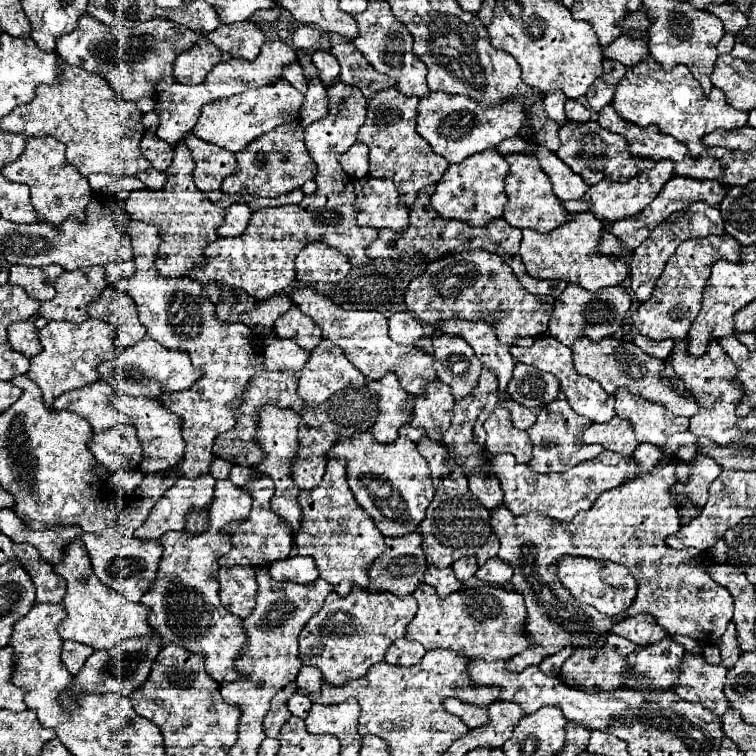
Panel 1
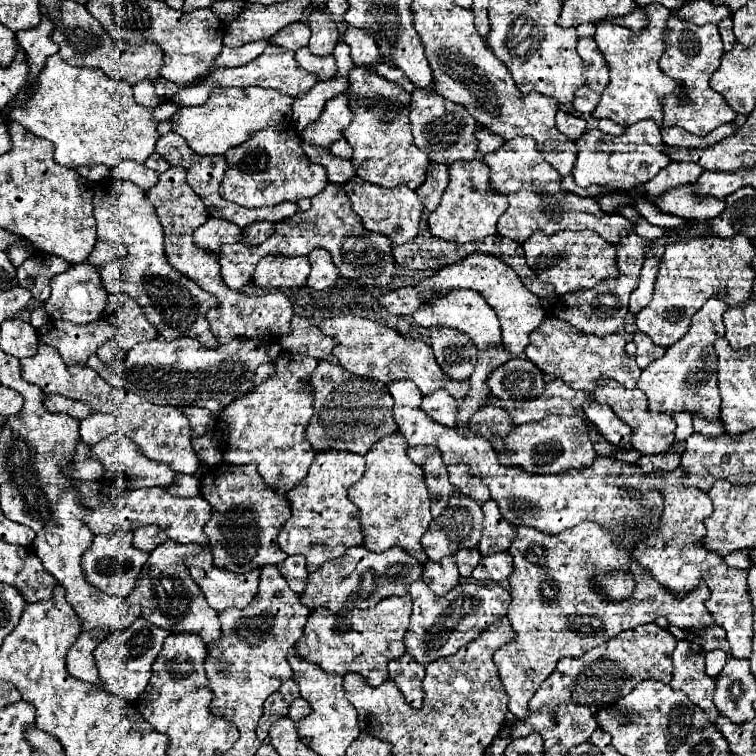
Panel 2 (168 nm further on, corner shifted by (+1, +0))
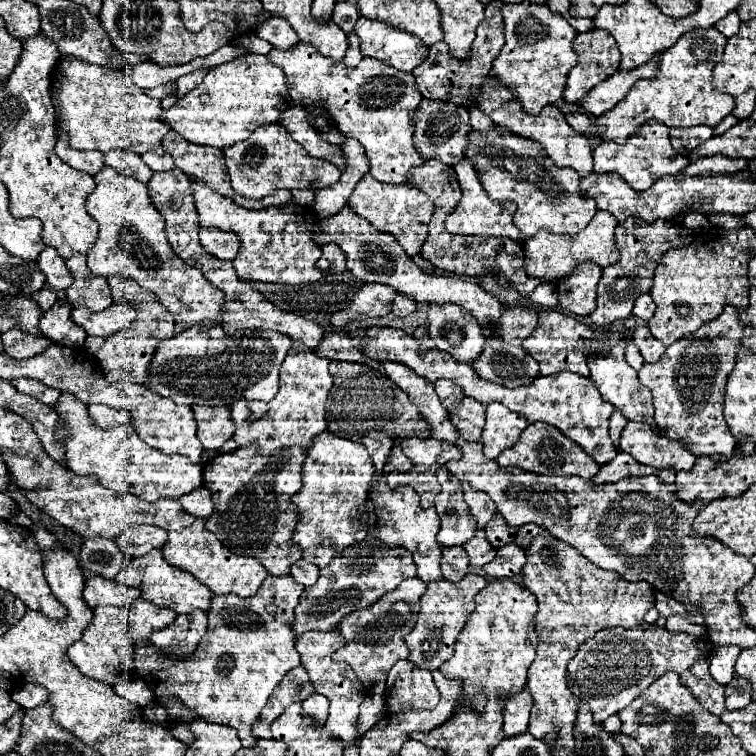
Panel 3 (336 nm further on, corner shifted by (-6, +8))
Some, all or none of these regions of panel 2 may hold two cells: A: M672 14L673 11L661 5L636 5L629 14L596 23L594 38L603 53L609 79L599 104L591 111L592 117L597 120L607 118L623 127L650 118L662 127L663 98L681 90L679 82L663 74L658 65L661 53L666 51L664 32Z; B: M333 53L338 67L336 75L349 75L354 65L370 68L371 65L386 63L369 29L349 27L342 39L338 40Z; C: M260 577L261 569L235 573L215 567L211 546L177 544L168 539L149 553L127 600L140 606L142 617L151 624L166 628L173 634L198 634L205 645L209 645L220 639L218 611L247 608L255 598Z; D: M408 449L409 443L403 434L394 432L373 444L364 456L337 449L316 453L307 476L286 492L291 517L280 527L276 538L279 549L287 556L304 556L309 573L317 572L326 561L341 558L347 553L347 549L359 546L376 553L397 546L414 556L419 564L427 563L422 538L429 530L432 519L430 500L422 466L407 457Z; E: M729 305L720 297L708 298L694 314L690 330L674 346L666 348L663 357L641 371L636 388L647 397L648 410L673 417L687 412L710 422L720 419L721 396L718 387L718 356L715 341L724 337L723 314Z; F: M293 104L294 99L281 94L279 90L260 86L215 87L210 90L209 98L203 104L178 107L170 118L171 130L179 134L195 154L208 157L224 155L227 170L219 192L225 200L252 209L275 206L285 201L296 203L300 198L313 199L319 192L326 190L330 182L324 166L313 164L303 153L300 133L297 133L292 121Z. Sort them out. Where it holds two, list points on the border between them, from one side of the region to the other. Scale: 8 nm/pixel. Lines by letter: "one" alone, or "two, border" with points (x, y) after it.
A: two, border (644, 7), (649, 21), (640, 32), (633, 33), (622, 25), (604, 21)
B: two, border (341, 39), (349, 46), (349, 55), (354, 64)
C: two, border (205, 546), (200, 552), (189, 554), (183, 560), (183, 563), (206, 602), (218, 610)
D: two, border (364, 456), (362, 476), (347, 491), (348, 499), (359, 513), (364, 545)
E: one
F: two, border (292, 124), (270, 125), (259, 129), (246, 140), (231, 147), (224, 155)

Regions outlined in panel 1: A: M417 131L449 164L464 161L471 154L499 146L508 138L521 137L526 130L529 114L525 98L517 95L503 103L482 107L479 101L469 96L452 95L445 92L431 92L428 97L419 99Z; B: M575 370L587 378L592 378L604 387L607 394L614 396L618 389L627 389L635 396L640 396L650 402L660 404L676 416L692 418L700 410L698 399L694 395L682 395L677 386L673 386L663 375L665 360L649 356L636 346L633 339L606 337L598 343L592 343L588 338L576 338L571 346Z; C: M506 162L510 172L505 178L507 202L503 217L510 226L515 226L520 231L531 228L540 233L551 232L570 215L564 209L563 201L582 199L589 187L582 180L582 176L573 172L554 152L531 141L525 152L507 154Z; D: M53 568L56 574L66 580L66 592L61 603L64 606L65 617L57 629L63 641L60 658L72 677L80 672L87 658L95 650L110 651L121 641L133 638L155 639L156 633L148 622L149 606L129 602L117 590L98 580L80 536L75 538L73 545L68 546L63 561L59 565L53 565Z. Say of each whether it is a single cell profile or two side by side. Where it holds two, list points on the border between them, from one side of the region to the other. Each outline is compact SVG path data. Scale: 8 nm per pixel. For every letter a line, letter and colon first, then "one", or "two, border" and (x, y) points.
A: one
B: one
C: two, border (537, 145), (534, 151), (535, 158), (547, 175), (553, 193), (562, 201)
D: two, border (63, 641), (79, 641), (95, 649)

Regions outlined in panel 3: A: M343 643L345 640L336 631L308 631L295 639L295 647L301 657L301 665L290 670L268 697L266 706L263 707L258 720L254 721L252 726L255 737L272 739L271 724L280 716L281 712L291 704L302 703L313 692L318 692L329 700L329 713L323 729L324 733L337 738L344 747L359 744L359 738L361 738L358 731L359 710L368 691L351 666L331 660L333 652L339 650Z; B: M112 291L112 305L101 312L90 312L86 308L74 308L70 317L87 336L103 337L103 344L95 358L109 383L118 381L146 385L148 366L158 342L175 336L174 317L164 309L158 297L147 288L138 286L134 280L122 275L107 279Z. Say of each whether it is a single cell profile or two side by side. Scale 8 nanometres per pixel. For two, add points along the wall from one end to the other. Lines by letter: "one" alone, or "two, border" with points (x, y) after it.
A: two, border (301, 664), (308, 678), (315, 691)
B: two, border (113, 301), (128, 303), (133, 308), (134, 316), (131, 322), (124, 328), (104, 338)

